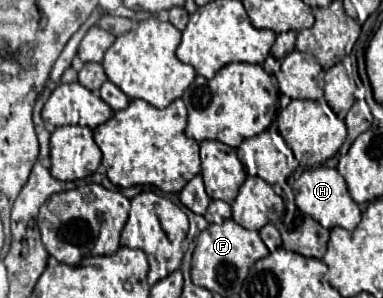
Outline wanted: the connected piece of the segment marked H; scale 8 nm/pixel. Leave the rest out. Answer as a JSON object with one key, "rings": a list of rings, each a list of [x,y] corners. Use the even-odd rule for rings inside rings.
{"rings":[[[315,167],[315,169],[303,171],[303,175],[295,181],[293,191],[295,191],[297,207],[299,207],[305,215],[309,215],[309,217],[313,217],[315,221],[319,221],[325,229],[333,229],[333,227],[355,229],[357,223],[361,221],[361,209],[359,209],[359,205],[349,197],[347,185],[345,185],[343,177],[337,173],[336,168]]]}

